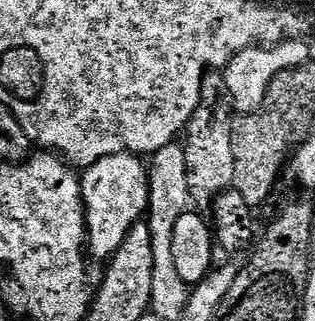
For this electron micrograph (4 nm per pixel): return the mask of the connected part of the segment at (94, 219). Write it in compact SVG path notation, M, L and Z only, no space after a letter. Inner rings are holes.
M138 154L105 156L82 171L83 210L87 213L85 246L92 259L110 259L117 248L121 248L121 240L132 226L146 215L149 204L148 173L144 159Z

